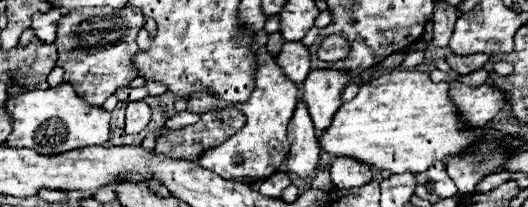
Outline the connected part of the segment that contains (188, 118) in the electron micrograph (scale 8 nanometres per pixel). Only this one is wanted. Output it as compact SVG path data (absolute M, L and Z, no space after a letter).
M180 112L180 114L176 114L176 116L172 116L168 122L166 122L166 130L178 130L178 128L184 128L184 126L190 126L190 124L194 124L196 120L198 120L200 116L198 114L192 114L192 112Z

